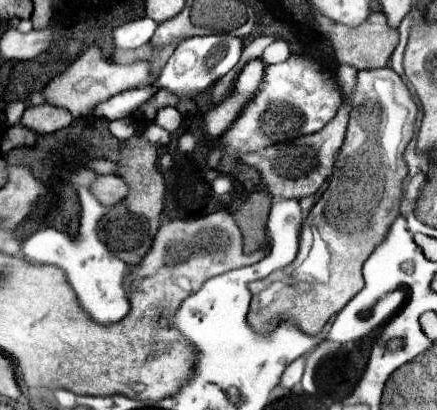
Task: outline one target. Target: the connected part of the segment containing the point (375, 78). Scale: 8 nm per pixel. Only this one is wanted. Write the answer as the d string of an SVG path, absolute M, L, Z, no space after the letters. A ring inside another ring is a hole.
M390 67L358 71L356 87L350 95L350 121L346 141L336 155L336 169L328 181L328 189L322 193L306 217L306 225L318 227L332 253L328 279L322 283L312 283L308 291L298 291L296 285L288 285L268 307L260 307L258 293L254 293L248 313L248 321L254 329L264 329L274 319L292 319L304 333L316 335L334 313L338 313L354 295L362 291L362 265L374 247L384 239L392 221L398 217L402 183L408 175L404 147L414 135L416 115L418 107L412 99L412 93L396 71ZM388 123L394 125L392 137ZM386 139L394 139L394 145L390 141L386 145ZM384 147L398 149L392 149L392 153L388 153Z

